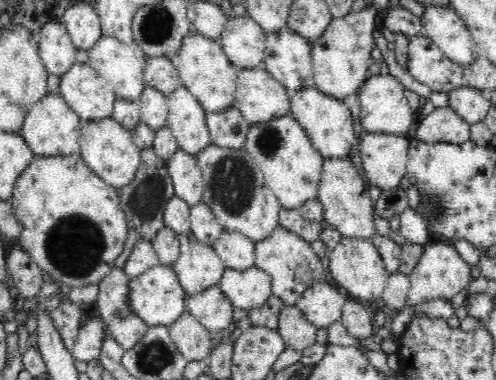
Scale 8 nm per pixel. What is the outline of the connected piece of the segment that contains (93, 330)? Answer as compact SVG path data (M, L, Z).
M95 314L81 326L71 353L76 360L88 362L101 355L103 338L109 333L104 319Z

